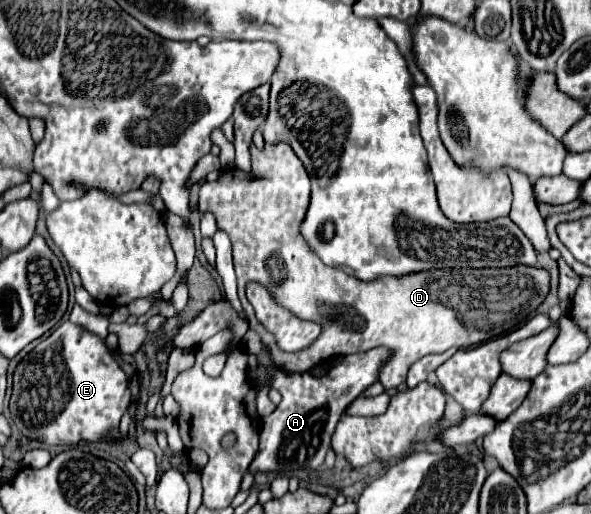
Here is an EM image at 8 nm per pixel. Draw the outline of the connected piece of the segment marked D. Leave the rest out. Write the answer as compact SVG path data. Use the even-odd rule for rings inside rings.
M267 144L265 150L257 150L255 146L251 146L251 158L253 158L253 172L251 172L251 176L249 176L249 174L245 176L245 172L241 172L241 170L229 170L229 172L225 172L219 180L215 180L215 182L207 182L207 180L201 182L201 186L199 186L199 210L201 210L201 212L205 212L205 210L213 212L215 218L217 218L217 228L221 228L221 230L225 230L225 232L229 234L231 244L233 244L233 264L235 264L235 274L237 274L239 300L241 300L243 310L245 310L245 314L247 314L249 328L255 330L255 332L259 332L261 342L269 344L271 362L273 362L277 368L285 370L285 372L303 374L303 372L309 372L311 368L315 368L317 364L325 362L325 360L329 360L329 358L335 358L337 354L353 354L353 352L365 352L365 350L375 348L375 346L387 346L387 348L393 350L393 356L391 356L391 360L387 362L387 366L383 366L379 380L381 380L381 384L385 386L385 390L395 390L395 388L399 388L399 386L405 384L405 378L407 378L407 372L409 372L411 364L415 364L417 360L421 360L421 358L427 356L427 354L441 354L441 352L449 350L451 346L455 346L455 348L479 346L479 344L483 344L483 342L487 342L487 340L493 340L493 338L497 338L497 336L501 336L501 334L513 332L513 328L519 328L521 324L525 324L525 322L531 318L531 314L535 314L535 310L543 304L543 300L545 300L545 296L547 296L547 292L549 292L549 280L551 280L551 278L549 278L549 272L543 270L543 268L537 268L537 266L483 268L483 270L473 270L473 268L471 268L471 270L427 270L427 272L409 274L409 276L401 276L401 278L377 278L377 280L373 280L373 282L361 282L359 278L349 276L349 274L345 274L343 270L329 268L329 266L325 266L325 264L309 250L309 246L305 244L303 236L299 234L299 224L303 222L301 218L305 218L305 210L307 210L307 206L309 206L309 176L307 176L307 172L305 172L301 160L293 154L293 150L291 150L289 144L277 144L277 146ZM249 282L259 282L259 284L263 284L263 286L273 294L275 302L279 302L281 306L285 306L285 310L289 310L289 312L295 314L297 318L311 320L311 322L319 322L325 330L321 332L321 336L317 338L317 342L315 342L309 350L303 350L303 352L297 352L297 354L285 354L285 352L281 352L275 344L271 344L271 336L267 336L267 332L263 330L263 326L259 324L259 320L253 316L253 308L251 308L249 300L243 300L243 298L245 298L243 294L245 294L245 288L247 288Z

